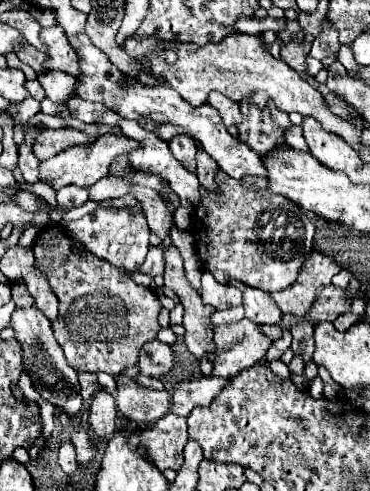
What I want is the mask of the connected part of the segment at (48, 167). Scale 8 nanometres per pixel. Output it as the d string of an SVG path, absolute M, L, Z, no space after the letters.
M106 133L100 135L94 143L86 143L86 145L74 145L64 149L62 153L58 153L56 157L50 157L46 161L40 163L40 179L52 183L54 189L76 183L80 187L90 187L94 185L98 179L106 177L110 173L110 165L116 157L120 155L128 155L130 151L140 149L140 143L126 137L126 135L114 135L114 133Z

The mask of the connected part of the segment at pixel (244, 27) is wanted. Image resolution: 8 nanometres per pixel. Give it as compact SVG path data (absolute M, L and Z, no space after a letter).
M240 17L234 25L238 33L248 33L248 35L260 35L266 29L272 29L274 33L280 33L282 27L286 25L286 19L272 19L272 17Z

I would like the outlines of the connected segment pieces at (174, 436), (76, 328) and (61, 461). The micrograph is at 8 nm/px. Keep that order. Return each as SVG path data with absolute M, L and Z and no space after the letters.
M174 413L164 415L156 423L142 427L130 437L130 447L138 447L138 441L146 447L148 457L160 471L182 467L182 449L188 441L186 419Z
M46 225L36 243L34 243L34 257L36 267L48 275L48 281L52 285L52 291L56 293L60 301L60 313L58 319L52 323L54 337L64 349L66 361L76 371L90 371L90 373L110 373L118 375L128 367L134 367L138 361L138 351L144 343L156 339L156 333L160 331L158 325L158 313L162 309L158 297L148 287L136 285L126 273L118 273L116 267L110 267L104 259L98 259L96 255L76 255L70 249L70 239L58 225Z
M62 443L62 447L59 447L58 464L66 475L74 475L76 473L78 463L76 463L76 451L74 451L72 443Z

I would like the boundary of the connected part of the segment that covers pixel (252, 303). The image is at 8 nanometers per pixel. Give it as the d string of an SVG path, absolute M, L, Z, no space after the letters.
M238 283L238 287L244 291L246 319L260 323L260 325L280 323L282 311L278 311L274 299L266 291L258 291L256 287L246 287L244 283Z

